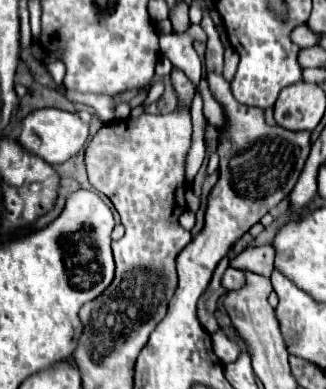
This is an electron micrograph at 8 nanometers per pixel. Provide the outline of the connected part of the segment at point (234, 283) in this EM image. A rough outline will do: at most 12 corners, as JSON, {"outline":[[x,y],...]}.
{"outline":[[228,268],[222,274],[224,290],[238,290],[244,286],[242,270]]}

